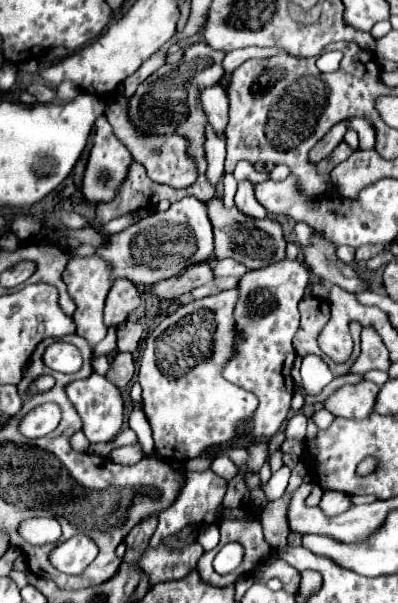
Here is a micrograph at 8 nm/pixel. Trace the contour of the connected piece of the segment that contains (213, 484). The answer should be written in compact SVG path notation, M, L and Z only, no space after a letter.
M185 471L185 483L183 483L183 491L179 491L179 497L175 499L175 505L163 509L163 513L159 513L159 525L153 533L153 537L149 539L149 545L161 545L161 539L177 533L177 529L181 531L185 525L193 525L199 532L201 529L209 527L215 521L215 513L217 507L222 503L223 497L227 490L227 482L224 480L213 480L211 471Z

